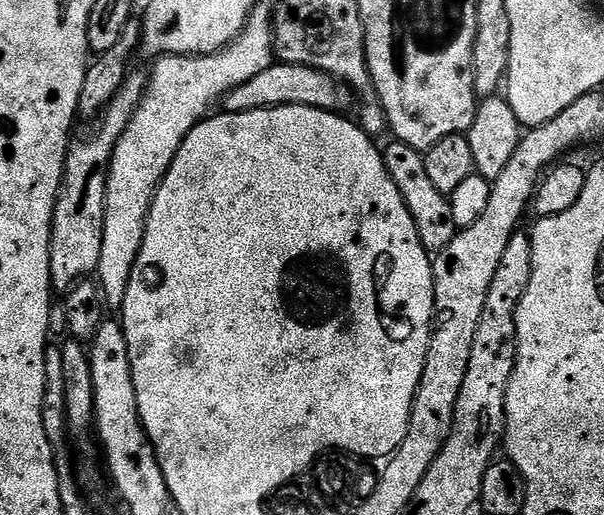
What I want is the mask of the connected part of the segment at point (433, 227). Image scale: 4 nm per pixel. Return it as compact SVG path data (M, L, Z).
M393 139L391 143L389 148L383 149L384 165L390 178L394 178L394 186L398 186L398 194L402 194L402 202L406 202L406 210L410 210L410 218L414 218L414 226L418 226L422 246L430 254L446 250L446 246L454 242L458 231L454 226L454 214L450 211L448 197L432 185L427 176L423 152L406 146L398 139Z

